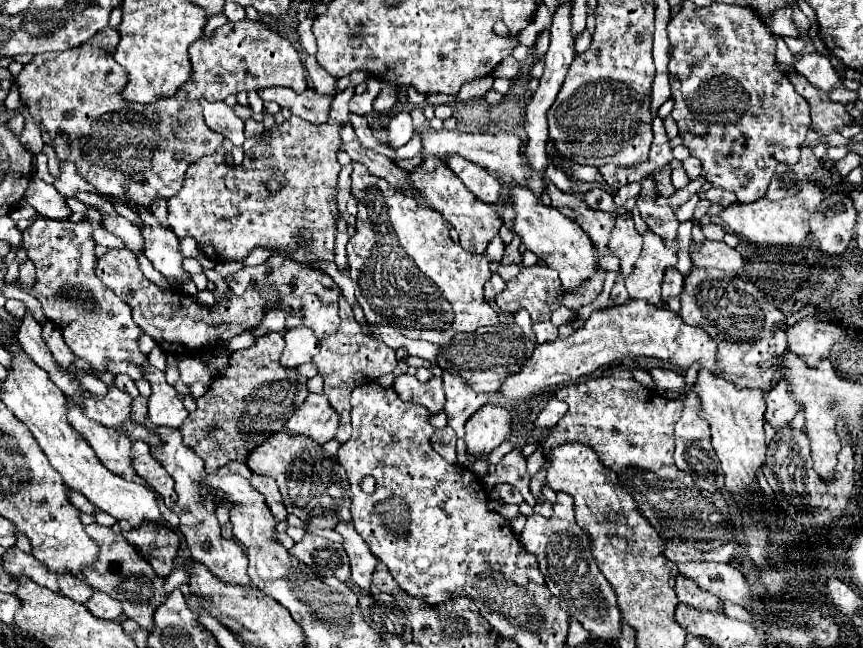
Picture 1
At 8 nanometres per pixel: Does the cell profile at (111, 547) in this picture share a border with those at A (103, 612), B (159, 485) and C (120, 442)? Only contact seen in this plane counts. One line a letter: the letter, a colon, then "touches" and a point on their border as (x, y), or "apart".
A: touches (111, 597)
B: apart
C: apart

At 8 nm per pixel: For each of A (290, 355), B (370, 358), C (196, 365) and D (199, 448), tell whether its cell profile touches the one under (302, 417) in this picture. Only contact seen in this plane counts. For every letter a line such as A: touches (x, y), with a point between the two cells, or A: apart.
A: apart
B: touches (335, 410)
C: apart
D: touches (296, 410)

